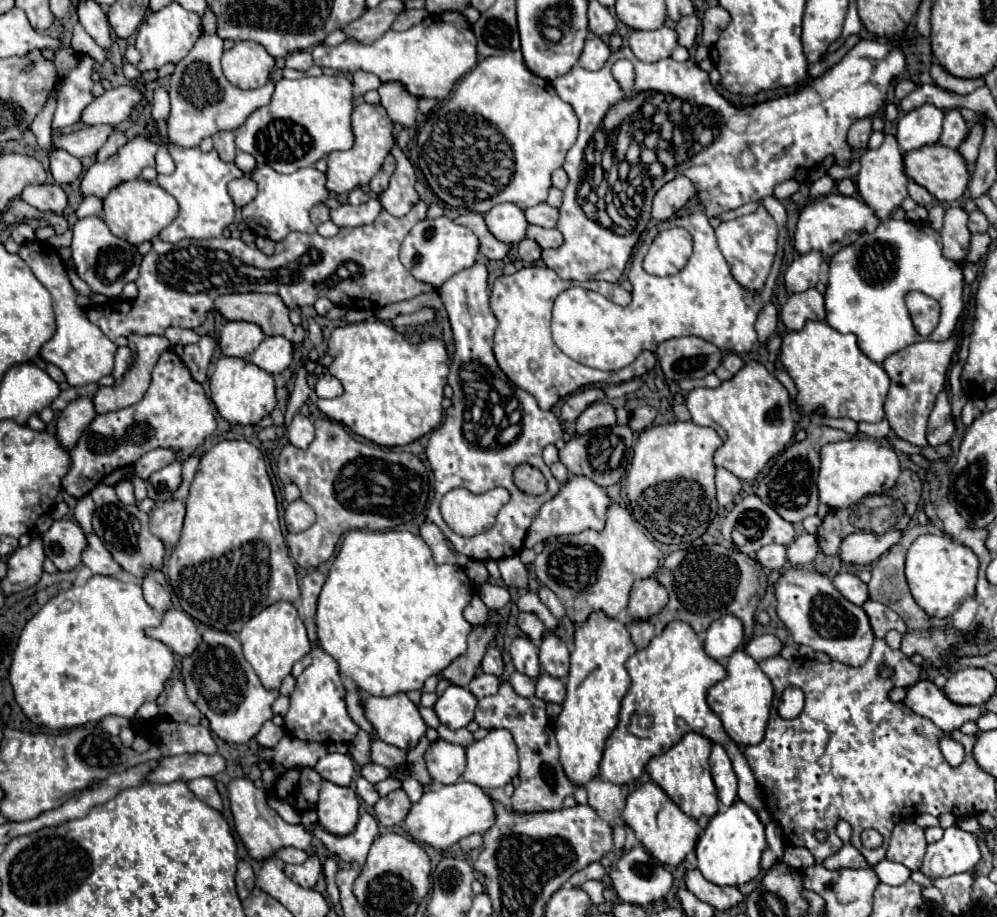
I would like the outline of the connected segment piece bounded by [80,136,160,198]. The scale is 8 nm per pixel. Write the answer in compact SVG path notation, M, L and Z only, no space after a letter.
M134 136L128 140L116 156L110 156L106 162L96 162L82 178L82 194L96 194L104 198L114 186L134 180L148 166L154 166L154 156L160 144L152 142L148 136Z

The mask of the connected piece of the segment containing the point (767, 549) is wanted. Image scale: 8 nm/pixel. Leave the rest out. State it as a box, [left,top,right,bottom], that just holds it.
[756,544,786,570]

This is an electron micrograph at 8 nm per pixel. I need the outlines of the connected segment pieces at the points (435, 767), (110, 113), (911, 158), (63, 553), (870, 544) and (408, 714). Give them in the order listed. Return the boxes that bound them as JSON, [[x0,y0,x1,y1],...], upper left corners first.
[[426,740,466,784],[82,84,144,126],[904,144,970,202],[42,520,88,572],[840,530,902,564],[364,694,426,750]]

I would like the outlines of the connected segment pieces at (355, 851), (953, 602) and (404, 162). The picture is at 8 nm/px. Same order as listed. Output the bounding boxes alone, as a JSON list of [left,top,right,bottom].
[[316,812,378,864],[906,534,978,618],[380,146,420,216]]

